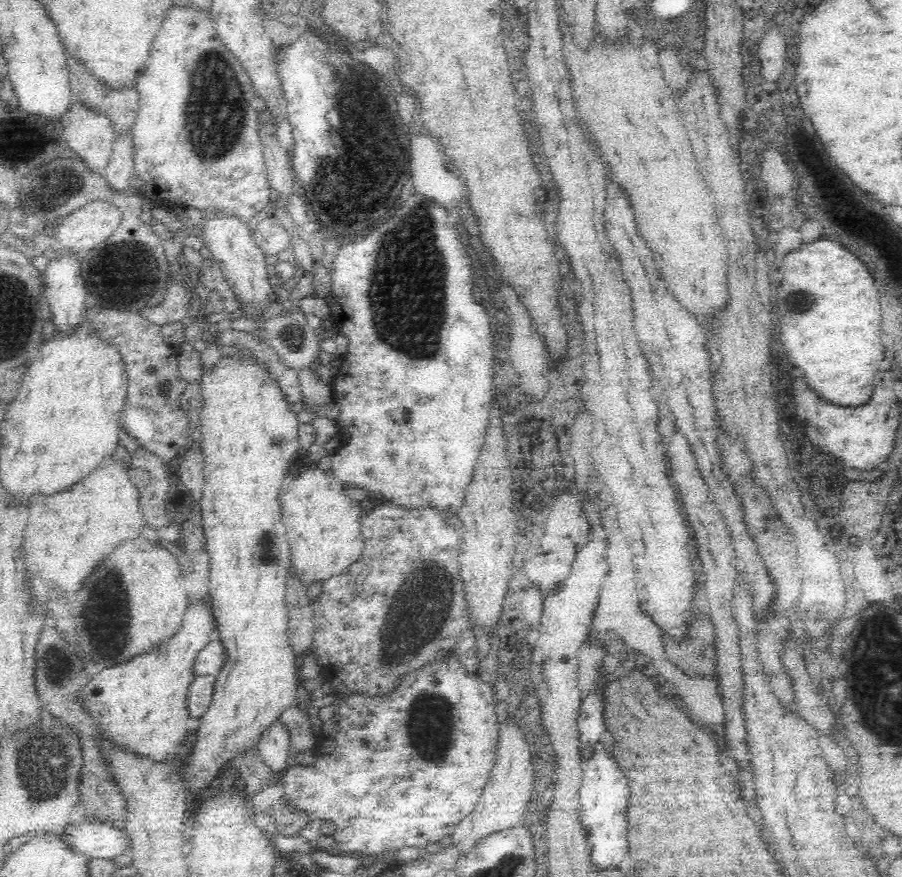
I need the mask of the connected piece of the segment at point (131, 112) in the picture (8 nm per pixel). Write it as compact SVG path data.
M66 52L65 57L72 96L76 96L82 99L82 102L86 103L86 105L96 107L98 111L102 111L113 122L116 134L132 131L139 107L137 88L134 85L124 86L124 88L112 88L110 84L104 84L102 80L98 80L98 78L92 75L88 65L78 55Z

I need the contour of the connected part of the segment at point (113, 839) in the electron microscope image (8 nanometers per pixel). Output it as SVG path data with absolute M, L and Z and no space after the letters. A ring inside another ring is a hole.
M85 819L88 822L82 822L82 824L76 824L76 826L70 826L70 846L78 853L82 853L89 856L90 859L112 859L116 856L120 856L123 853L129 853L131 848L131 838L129 835L119 827L115 827L109 822L94 822L94 819Z

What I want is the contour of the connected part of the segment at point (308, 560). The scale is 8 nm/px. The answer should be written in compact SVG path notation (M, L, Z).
M313 465L309 469L300 468L297 475L283 485L283 491L279 495L282 522L289 542L289 553L292 554L291 564L294 573L308 585L312 582L323 582L345 571L360 558L363 551L361 518L366 507L365 504L352 500L346 493L346 489L347 486L334 475L332 469L321 470Z

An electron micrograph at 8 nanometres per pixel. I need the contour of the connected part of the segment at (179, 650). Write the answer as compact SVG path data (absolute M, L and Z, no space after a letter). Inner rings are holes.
M210 596L190 599L186 614L182 618L182 624L179 624L178 630L171 634L170 638L160 640L158 646L150 652L138 654L130 658L128 662L104 668L80 690L78 703L92 720L97 722L99 729L106 731L117 744L125 746L131 752L137 752L144 757L164 763L174 755L176 747L182 742L186 732L190 730L188 720L191 717L187 706L187 693L192 682L197 678L194 662L198 652L212 640L211 636L215 633L216 617L212 613Z

